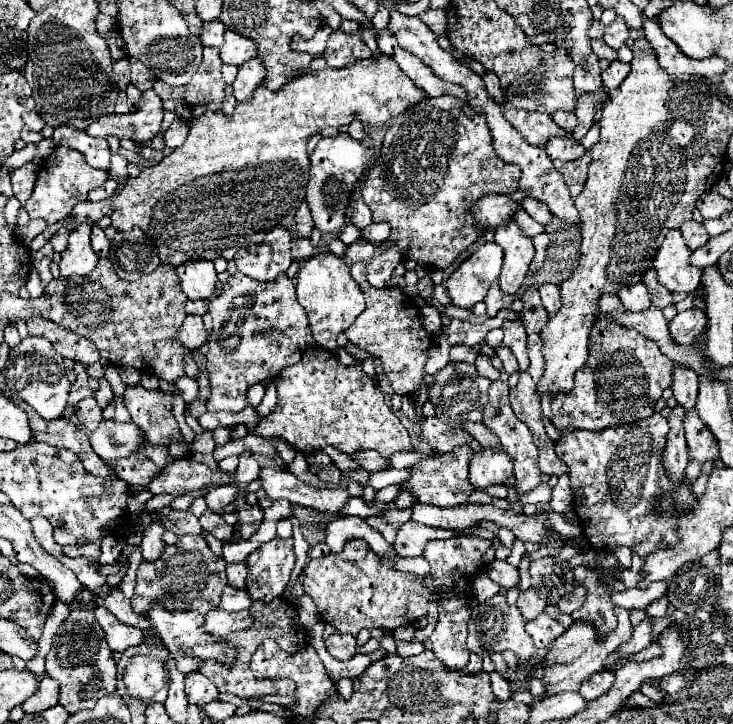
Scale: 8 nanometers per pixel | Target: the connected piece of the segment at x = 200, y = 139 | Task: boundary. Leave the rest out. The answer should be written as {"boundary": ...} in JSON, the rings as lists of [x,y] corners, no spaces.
{"boundary":[[[379,53],[377,57],[369,57],[369,59],[359,59],[347,67],[341,67],[341,69],[331,69],[331,67],[325,67],[321,71],[309,71],[293,81],[289,81],[287,85],[283,85],[283,89],[277,89],[277,91],[269,91],[267,87],[259,87],[255,91],[255,97],[247,103],[237,103],[235,111],[231,115],[225,115],[221,111],[205,111],[199,119],[195,119],[191,123],[191,129],[189,129],[189,135],[187,135],[187,141],[185,145],[177,147],[171,155],[167,155],[161,163],[157,163],[155,167],[147,167],[141,171],[139,177],[127,177],[127,183],[125,185],[119,185],[117,193],[115,193],[115,199],[113,199],[113,213],[111,213],[111,219],[113,219],[113,227],[119,229],[119,231],[125,231],[125,229],[131,229],[133,225],[135,227],[141,227],[145,233],[151,233],[151,239],[155,241],[159,253],[161,255],[161,261],[163,263],[171,263],[171,265],[181,265],[181,263],[187,263],[189,259],[217,259],[219,255],[225,257],[227,261],[233,259],[233,255],[243,247],[243,245],[251,245],[251,243],[259,243],[263,241],[265,233],[269,233],[275,225],[283,225],[285,229],[291,229],[293,223],[295,223],[295,211],[297,207],[305,201],[305,189],[307,189],[307,173],[309,173],[309,157],[307,157],[307,141],[311,135],[315,133],[321,133],[321,129],[325,127],[341,127],[341,125],[349,125],[355,117],[363,123],[363,127],[373,127],[373,125],[383,125],[385,121],[389,121],[391,117],[397,117],[401,115],[405,109],[413,107],[415,103],[419,103],[423,97],[427,97],[423,93],[423,89],[419,89],[401,69],[399,65],[395,63],[393,57],[387,57],[385,53]]]}

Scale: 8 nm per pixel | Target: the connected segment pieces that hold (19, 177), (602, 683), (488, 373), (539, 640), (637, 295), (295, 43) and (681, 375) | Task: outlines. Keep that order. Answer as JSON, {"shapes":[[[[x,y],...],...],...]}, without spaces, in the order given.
{"shapes":[[[[29,162],[19,169],[15,169],[12,173],[11,182],[14,196],[19,199],[23,208],[31,197],[37,177],[36,166]]],[[[599,671],[595,675],[591,675],[587,681],[583,681],[579,693],[585,701],[591,701],[591,699],[597,699],[599,695],[603,695],[615,681],[615,675],[609,673],[609,671]]],[[[479,355],[477,361],[475,361],[475,367],[477,367],[477,373],[479,373],[479,375],[483,375],[483,377],[487,377],[487,379],[491,379],[491,381],[499,379],[499,375],[501,375],[501,373],[491,365],[491,357],[487,357],[487,355]]],[[[541,615],[539,619],[527,623],[527,633],[531,635],[535,647],[539,647],[539,649],[549,647],[559,635],[563,635],[563,631],[565,631],[565,627],[547,615]]],[[[643,283],[629,285],[627,289],[619,291],[617,295],[627,311],[643,311],[643,309],[651,307],[651,297],[649,297],[649,291]]],[[[321,27],[315,37],[309,40],[294,39],[291,42],[291,48],[295,51],[302,51],[311,53],[311,55],[321,55],[325,51],[327,46],[327,37],[331,35],[331,29],[329,27]]],[[[675,367],[673,369],[673,397],[683,409],[693,409],[699,393],[697,373],[689,367]]]]}

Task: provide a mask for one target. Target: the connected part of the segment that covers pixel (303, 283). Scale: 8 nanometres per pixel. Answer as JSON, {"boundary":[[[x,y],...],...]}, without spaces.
{"boundary":[[[319,253],[307,259],[297,273],[297,299],[307,311],[313,339],[323,349],[337,349],[337,335],[355,323],[365,309],[365,299],[359,285],[349,275],[349,265],[343,257],[331,253]]]}

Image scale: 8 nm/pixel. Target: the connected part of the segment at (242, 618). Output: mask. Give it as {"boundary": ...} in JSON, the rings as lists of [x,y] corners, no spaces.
{"boundary":[[[211,609],[211,613],[207,613],[205,619],[205,629],[211,635],[229,635],[231,631],[243,631],[249,629],[253,625],[253,615],[249,609],[237,611],[237,613],[225,613],[219,609]]]}

